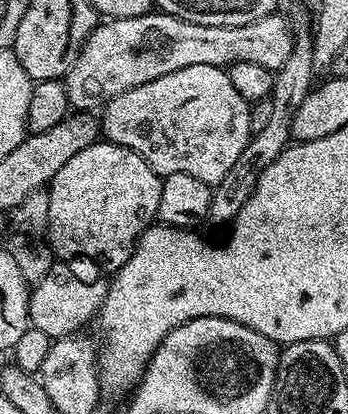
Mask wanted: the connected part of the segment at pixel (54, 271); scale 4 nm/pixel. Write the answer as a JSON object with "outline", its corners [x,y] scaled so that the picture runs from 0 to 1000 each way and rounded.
{"outline":[[[161,635],[118,671],[112,686],[86,698],[83,749],[78,768],[86,790],[118,797],[152,816],[213,812],[241,800],[250,780],[270,775],[284,758],[284,744],[302,729],[310,679],[299,676],[236,676],[221,659],[190,635]]]}

